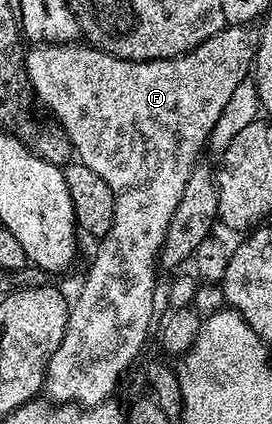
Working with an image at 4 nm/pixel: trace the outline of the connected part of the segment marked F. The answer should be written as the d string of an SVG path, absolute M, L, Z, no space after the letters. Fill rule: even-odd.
M227 25L225 29L212 35L212 39L204 39L192 51L188 51L179 57L169 57L168 59L156 59L155 61L129 61L120 59L116 55L106 53L102 49L95 49L89 43L38 43L27 48L24 53L24 68L26 70L26 81L34 88L34 93L54 112L53 120L61 125L68 135L73 152L77 160L83 165L92 167L108 187L112 187L112 199L114 200L114 218L112 219L112 231L104 235L97 242L98 250L94 253L94 262L90 265L90 270L86 273L86 282L82 285L82 290L78 293L78 298L73 298L70 306L70 318L68 327L64 331L64 339L60 339L60 347L52 355L52 359L46 364L46 379L44 382L44 393L51 402L73 403L83 407L100 405L111 396L110 393L118 385L118 380L122 377L122 372L133 363L138 357L138 352L142 349L142 344L146 341L146 336L152 333L150 320L152 319L152 297L156 288L154 281L154 269L159 264L159 253L165 241L165 235L170 225L173 223L173 216L176 215L177 205L184 195L185 184L188 183L189 176L192 175L195 165L199 164L202 148L207 148L210 140L210 133L216 127L216 119L220 119L220 114L224 112L224 107L228 107L228 99L232 99L236 87L251 76L254 67L254 54L256 52L256 37L250 34L251 30L245 25Z

